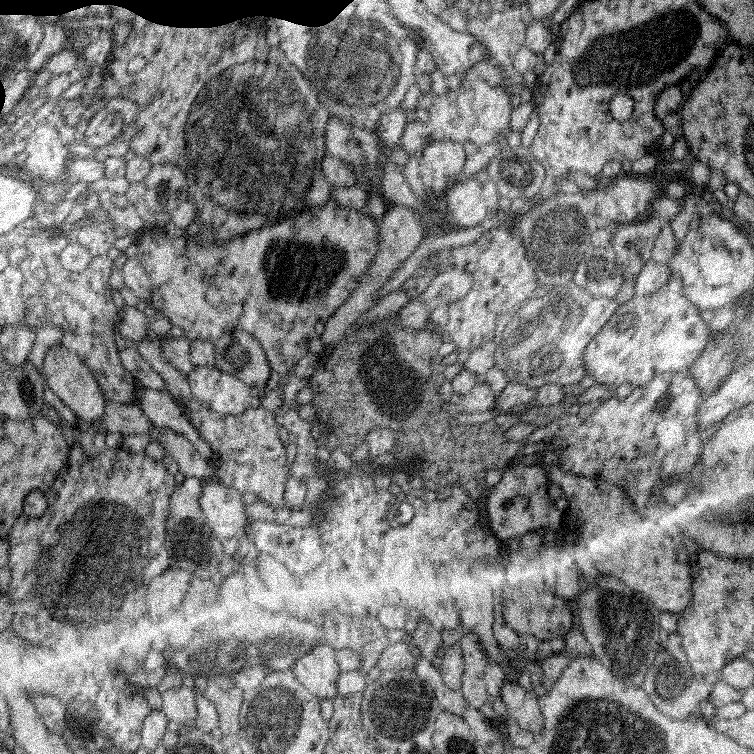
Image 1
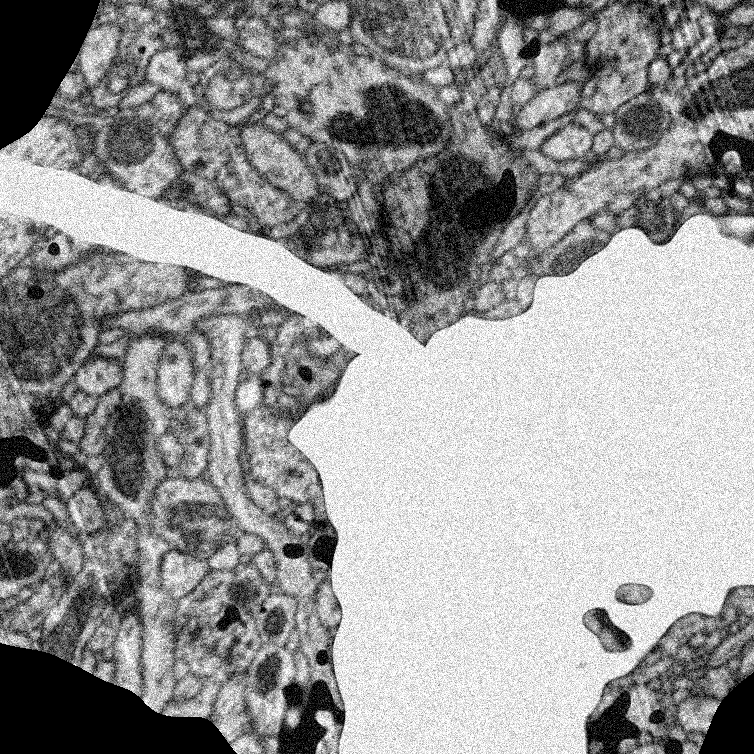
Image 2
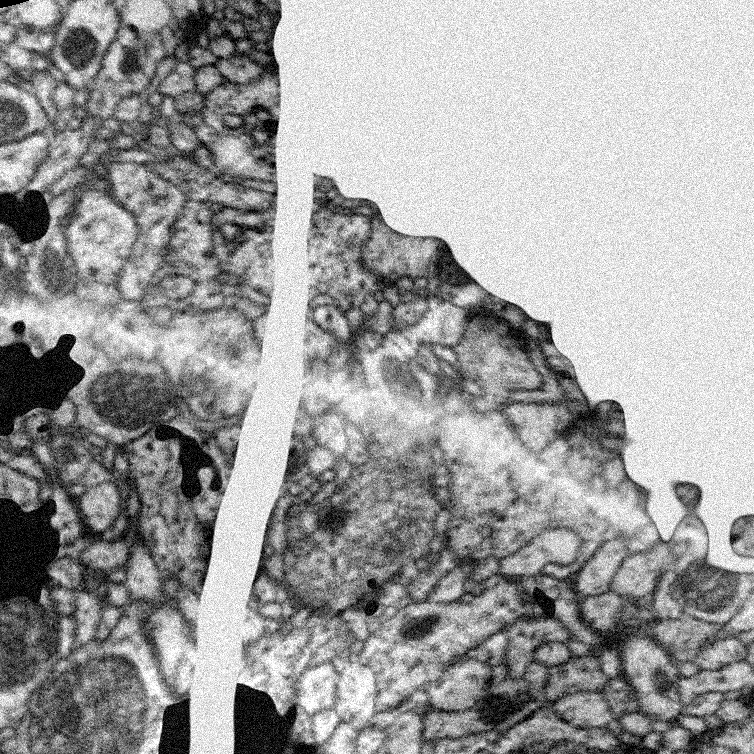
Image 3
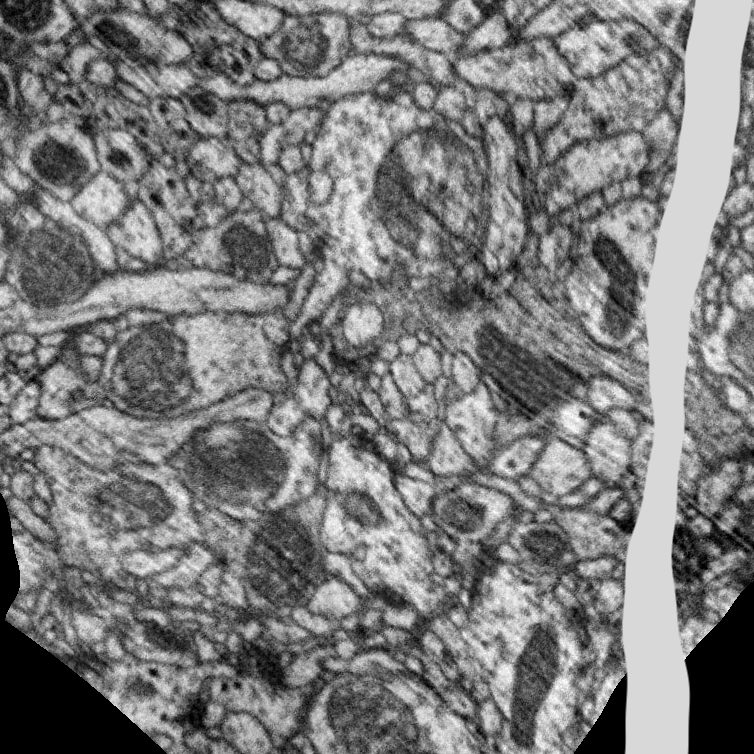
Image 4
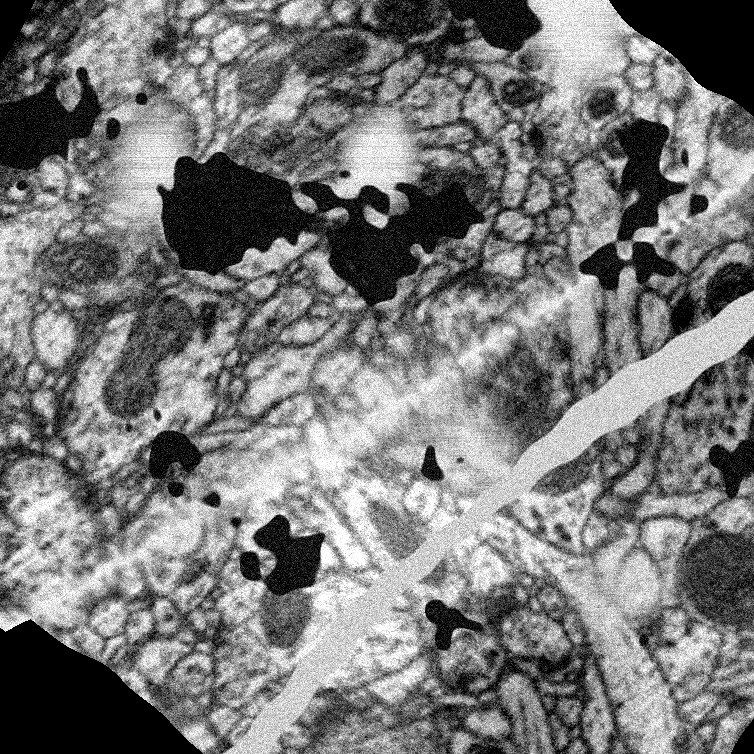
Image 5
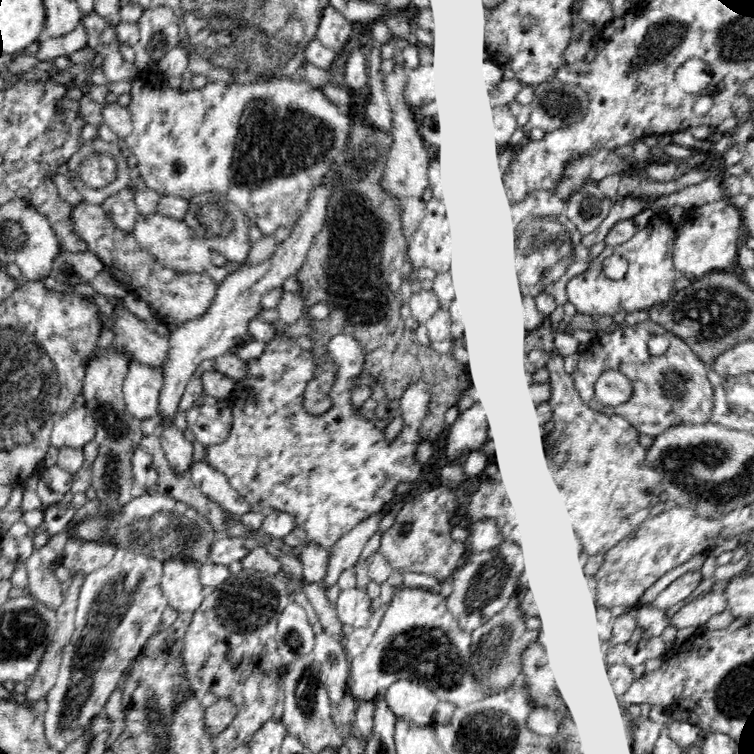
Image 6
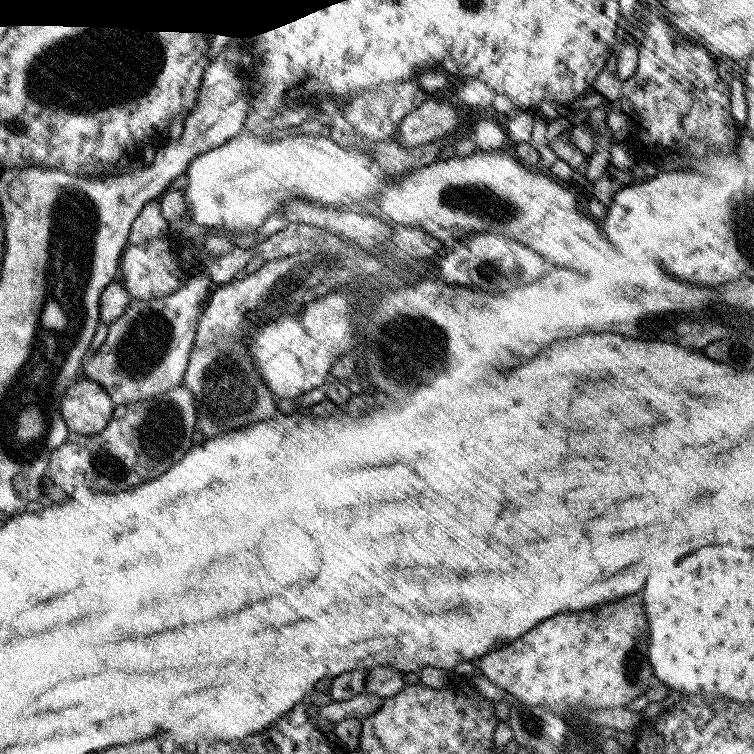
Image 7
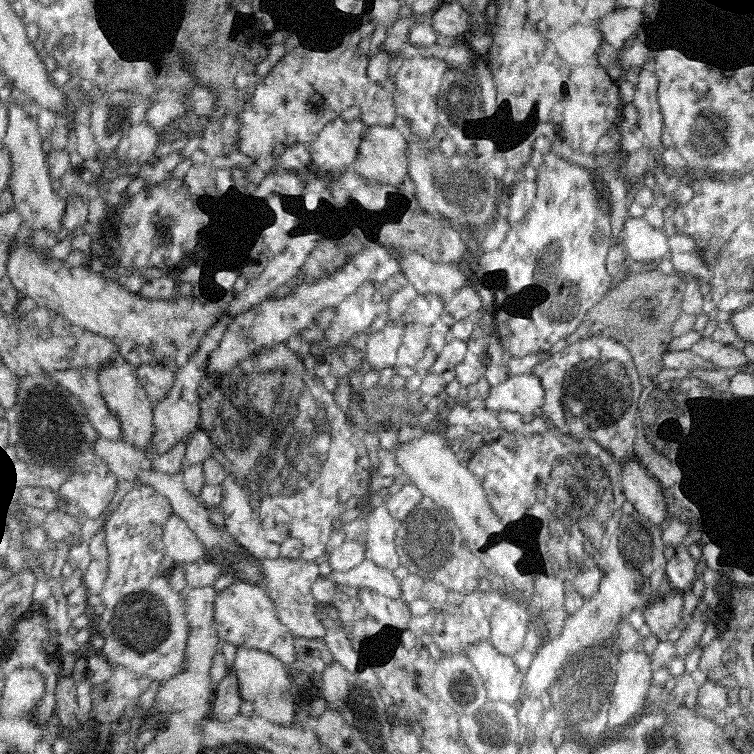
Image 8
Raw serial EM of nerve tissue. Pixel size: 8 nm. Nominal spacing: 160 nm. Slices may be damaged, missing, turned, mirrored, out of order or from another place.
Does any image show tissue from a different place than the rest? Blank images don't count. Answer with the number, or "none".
7

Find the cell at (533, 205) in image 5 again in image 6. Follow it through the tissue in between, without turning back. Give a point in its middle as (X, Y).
(355, 607)

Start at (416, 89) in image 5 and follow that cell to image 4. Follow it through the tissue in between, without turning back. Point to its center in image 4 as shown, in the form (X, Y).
(135, 233)

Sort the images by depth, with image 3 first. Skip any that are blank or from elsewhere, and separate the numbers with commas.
3, 1, 6, 2, 4, 8, 5

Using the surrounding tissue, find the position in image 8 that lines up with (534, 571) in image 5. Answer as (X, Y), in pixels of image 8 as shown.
(190, 298)

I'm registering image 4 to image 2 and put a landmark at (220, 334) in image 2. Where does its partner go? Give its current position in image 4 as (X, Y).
(478, 87)

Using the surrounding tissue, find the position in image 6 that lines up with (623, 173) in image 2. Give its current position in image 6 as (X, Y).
(553, 156)

